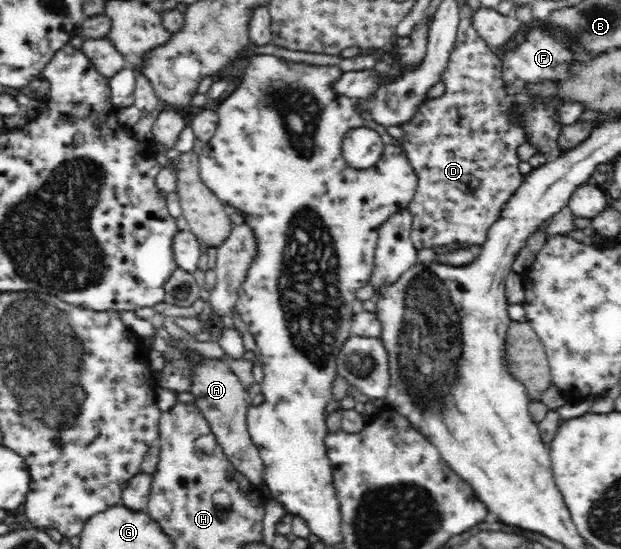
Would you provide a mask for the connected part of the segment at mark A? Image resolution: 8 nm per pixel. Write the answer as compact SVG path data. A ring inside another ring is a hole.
M208 359L204 364L198 366L194 376L194 386L191 392L194 394L194 403L198 409L206 414L210 421L210 427L216 433L218 443L222 445L224 453L242 475L244 475L255 486L264 483L266 468L264 461L259 455L258 447L251 441L245 425L245 416L250 406L251 396L244 390L239 376L228 370L228 367L218 359Z

